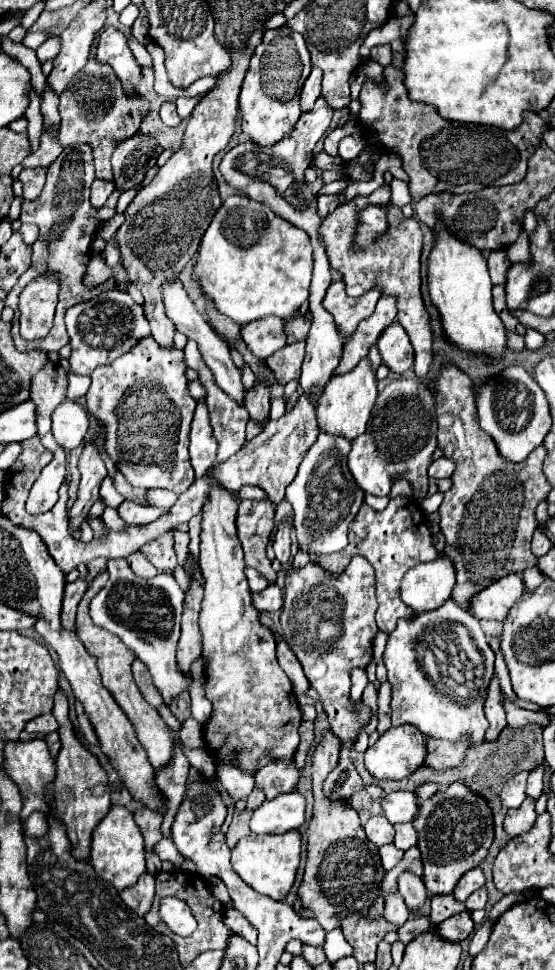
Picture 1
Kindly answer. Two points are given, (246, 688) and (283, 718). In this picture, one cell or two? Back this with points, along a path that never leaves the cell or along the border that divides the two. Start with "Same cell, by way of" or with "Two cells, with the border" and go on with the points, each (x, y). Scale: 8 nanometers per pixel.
Same cell, by way of (255, 713), (269, 721)

